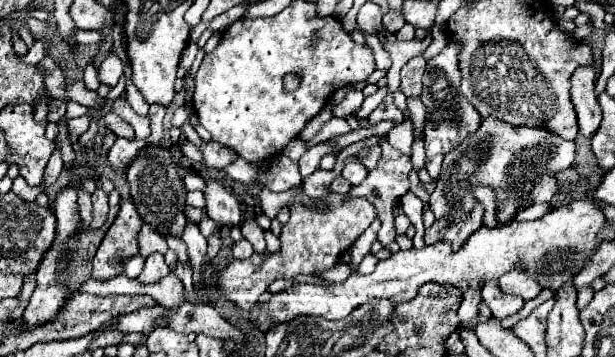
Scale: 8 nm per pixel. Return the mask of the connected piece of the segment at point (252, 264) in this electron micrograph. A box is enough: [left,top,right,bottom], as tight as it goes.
[217,192,375,310]

